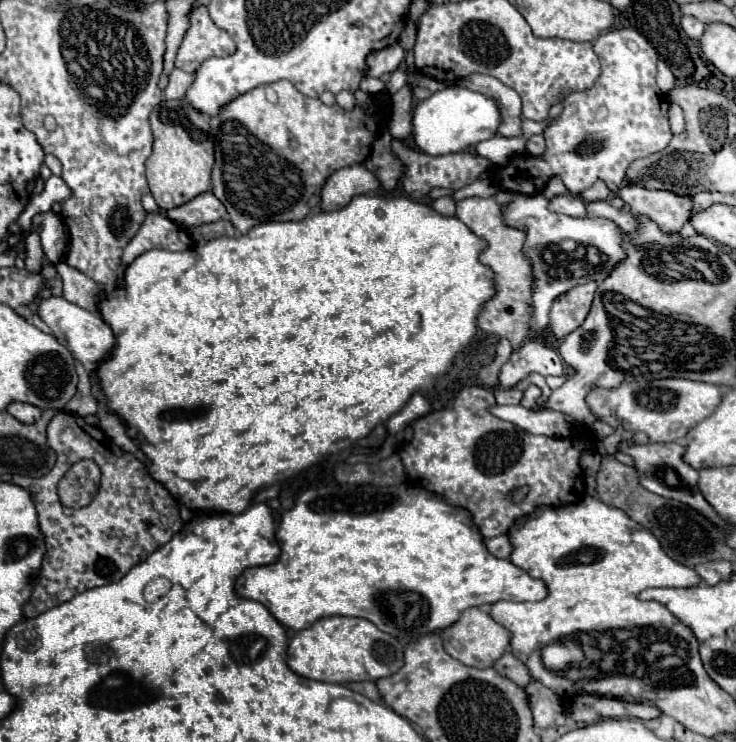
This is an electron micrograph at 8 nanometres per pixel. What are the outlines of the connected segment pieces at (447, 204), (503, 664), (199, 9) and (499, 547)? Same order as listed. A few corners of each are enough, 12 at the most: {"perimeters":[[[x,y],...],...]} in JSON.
{"perimeters":[[[448,196],[432,202],[432,210],[454,216],[454,202]],[[506,652],[494,670],[518,686],[530,682],[528,668]],[[206,6],[190,14],[176,68],[194,72],[206,58],[236,50]],[[506,534],[488,538],[488,552],[496,558],[508,558],[512,552]]]}

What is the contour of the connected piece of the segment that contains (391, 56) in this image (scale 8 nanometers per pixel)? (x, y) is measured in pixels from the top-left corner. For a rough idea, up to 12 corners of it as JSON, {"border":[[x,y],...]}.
{"border":[[398,44],[368,56],[368,76],[394,72],[404,60]]}

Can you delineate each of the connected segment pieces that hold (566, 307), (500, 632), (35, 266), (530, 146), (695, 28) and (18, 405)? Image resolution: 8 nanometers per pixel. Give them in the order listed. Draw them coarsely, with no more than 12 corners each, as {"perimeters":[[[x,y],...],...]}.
{"perimeters":[[[596,284],[574,286],[552,302],[548,330],[566,338],[590,312]],[[480,608],[440,632],[444,650],[466,666],[488,668],[510,634]],[[38,230],[26,236],[26,270],[38,274],[44,260]],[[532,136],[526,142],[526,152],[530,155],[544,153],[544,137]],[[682,16],[682,30],[700,40],[706,26],[692,16]],[[12,402],[8,412],[26,424],[38,420],[42,410],[34,404]]]}

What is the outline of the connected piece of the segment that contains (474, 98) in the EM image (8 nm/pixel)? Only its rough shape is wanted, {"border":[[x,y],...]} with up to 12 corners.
{"border":[[462,86],[420,100],[414,142],[430,156],[492,138],[500,112]]}

